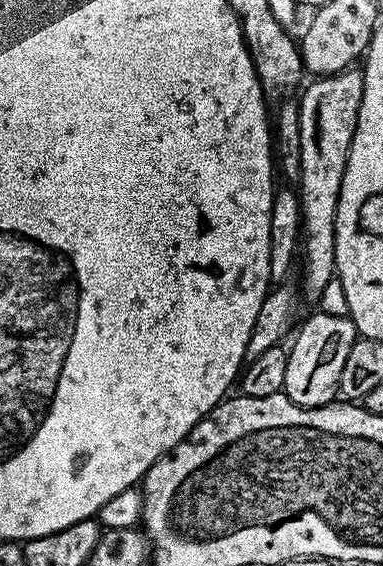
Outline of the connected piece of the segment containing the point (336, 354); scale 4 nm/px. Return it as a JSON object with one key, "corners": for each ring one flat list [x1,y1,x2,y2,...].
{"corners":[[313,312,298,330,299,326,288,350,283,393,299,406,327,406,337,397,336,385,338,376,342,376,342,364,346,364,346,356,358,337,356,326,351,317]]}

